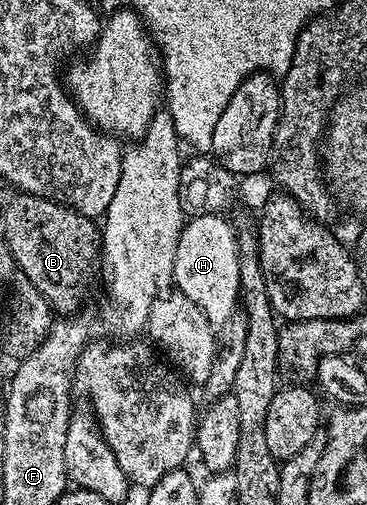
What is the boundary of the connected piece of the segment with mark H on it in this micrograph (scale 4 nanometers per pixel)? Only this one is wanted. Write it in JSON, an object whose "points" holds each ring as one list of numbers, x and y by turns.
{"points":[[221,214,190,218,183,225,180,240,176,244,173,285,203,310,214,328,221,328,240,306,238,235,235,227,230,227,228,219]]}

